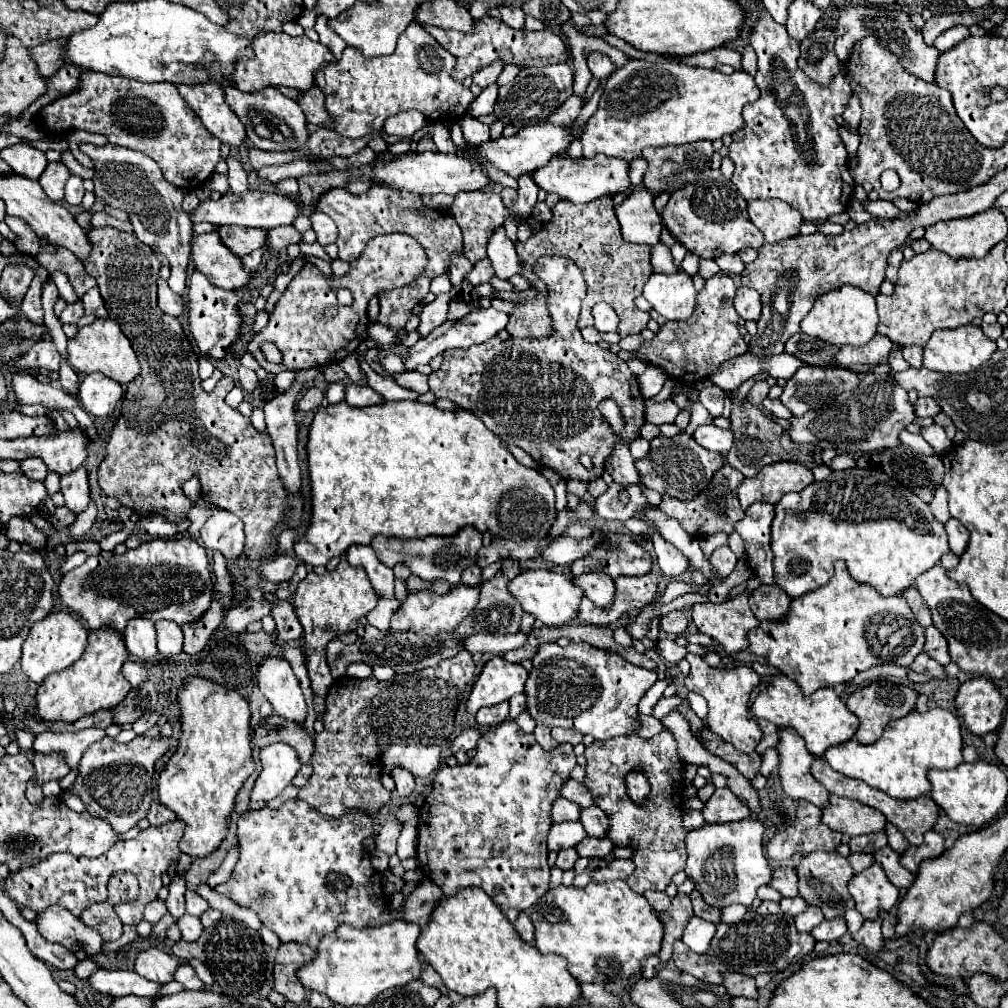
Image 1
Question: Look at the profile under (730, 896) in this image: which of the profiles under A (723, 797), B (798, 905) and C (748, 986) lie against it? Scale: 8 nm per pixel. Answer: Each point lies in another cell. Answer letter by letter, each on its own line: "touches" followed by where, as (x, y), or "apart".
A: touches (727, 822)
B: apart
C: apart

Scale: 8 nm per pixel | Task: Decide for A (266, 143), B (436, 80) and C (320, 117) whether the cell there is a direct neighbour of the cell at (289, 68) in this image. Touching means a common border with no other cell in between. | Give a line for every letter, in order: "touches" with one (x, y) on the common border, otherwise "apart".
A: touches (252, 91)
B: touches (327, 64)
C: touches (308, 89)

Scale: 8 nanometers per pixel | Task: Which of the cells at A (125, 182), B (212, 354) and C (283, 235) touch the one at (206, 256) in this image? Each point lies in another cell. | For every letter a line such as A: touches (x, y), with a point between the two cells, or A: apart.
A: touches (190, 246)
B: touches (215, 284)
C: apart

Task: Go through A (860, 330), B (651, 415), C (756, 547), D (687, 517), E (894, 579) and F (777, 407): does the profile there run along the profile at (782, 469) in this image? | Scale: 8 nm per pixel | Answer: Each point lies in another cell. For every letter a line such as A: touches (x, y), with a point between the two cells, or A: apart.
A: apart
B: apart
C: touches (760, 500)
D: touches (738, 497)
E: touches (793, 491)
F: apart

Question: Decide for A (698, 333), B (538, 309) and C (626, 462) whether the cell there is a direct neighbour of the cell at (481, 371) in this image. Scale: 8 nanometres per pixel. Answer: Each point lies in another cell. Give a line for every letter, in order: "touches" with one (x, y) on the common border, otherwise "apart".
A: touches (621, 358)
B: touches (549, 318)
C: touches (612, 452)

